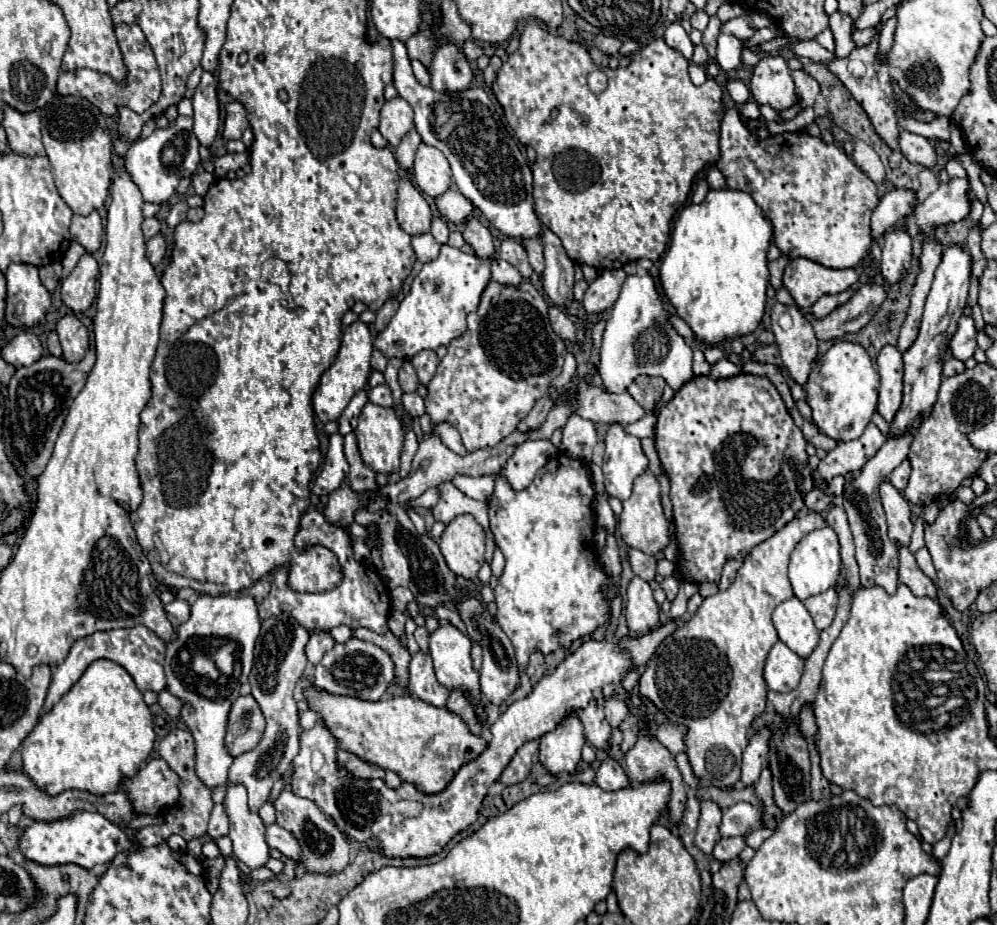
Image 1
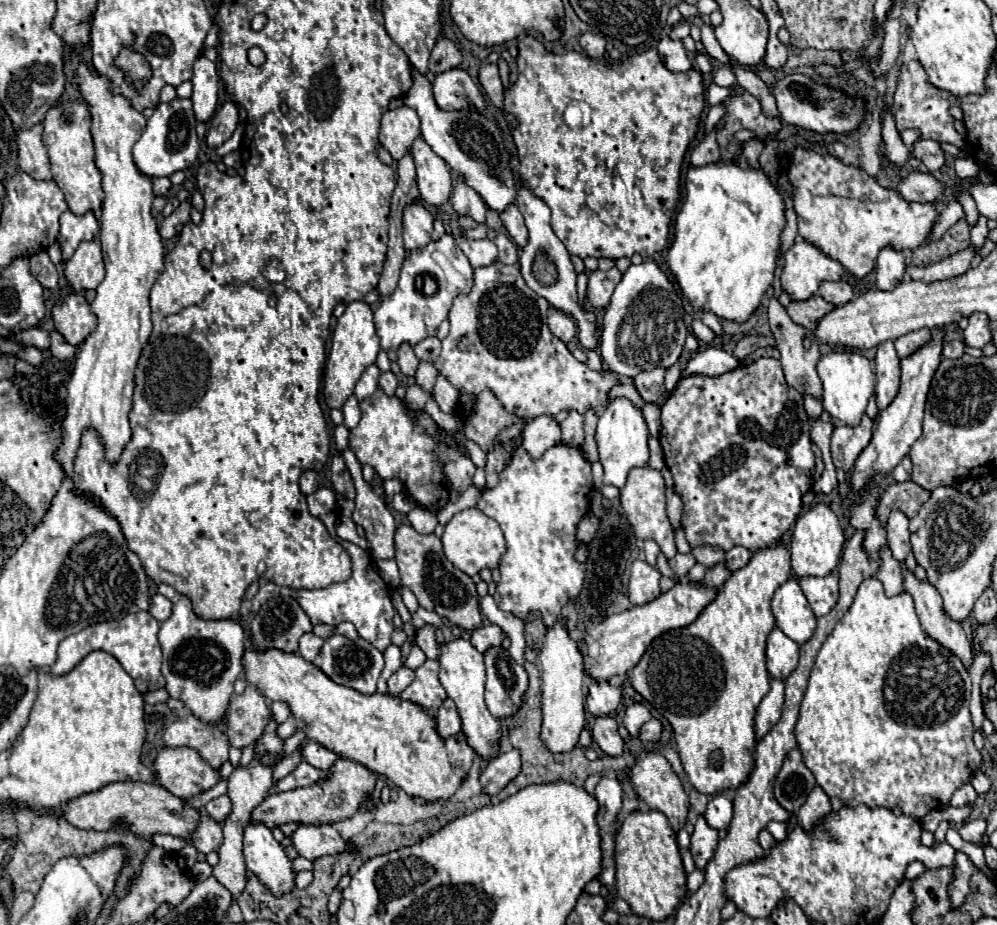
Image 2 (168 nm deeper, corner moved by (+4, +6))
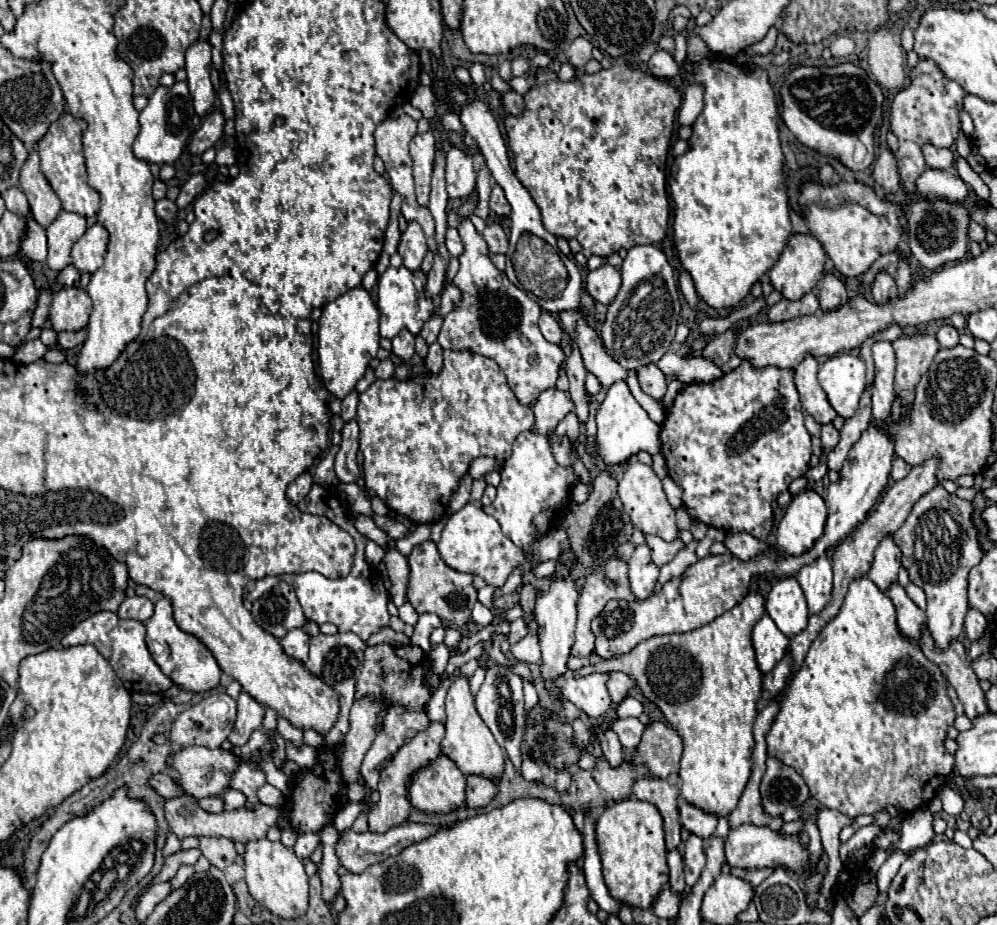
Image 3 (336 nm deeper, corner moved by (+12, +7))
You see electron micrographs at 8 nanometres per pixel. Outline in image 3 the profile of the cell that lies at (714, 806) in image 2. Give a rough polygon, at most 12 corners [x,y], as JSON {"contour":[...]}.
{"contour":[[680,803],[682,827],[710,839],[718,817]]}

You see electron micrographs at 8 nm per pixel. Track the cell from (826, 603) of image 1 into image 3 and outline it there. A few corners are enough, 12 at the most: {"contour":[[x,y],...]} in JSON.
{"contour":[[828,557],[802,567],[796,579],[810,613],[820,613],[832,597]]}

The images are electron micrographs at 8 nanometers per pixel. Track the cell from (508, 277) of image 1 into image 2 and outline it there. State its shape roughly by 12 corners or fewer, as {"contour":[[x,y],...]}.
{"contour":[[456,238],[472,268],[498,260],[492,240]]}

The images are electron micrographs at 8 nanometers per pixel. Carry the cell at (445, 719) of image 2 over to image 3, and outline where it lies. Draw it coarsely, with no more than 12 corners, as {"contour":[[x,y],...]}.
{"contour":[[430,723],[380,773],[368,829],[408,819],[408,785],[440,755],[444,725]]}

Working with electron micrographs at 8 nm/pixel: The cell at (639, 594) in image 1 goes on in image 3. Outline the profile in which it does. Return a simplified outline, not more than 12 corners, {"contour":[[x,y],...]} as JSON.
{"contour":[[638,545],[630,565],[632,593],[648,599],[660,571],[650,547]]}

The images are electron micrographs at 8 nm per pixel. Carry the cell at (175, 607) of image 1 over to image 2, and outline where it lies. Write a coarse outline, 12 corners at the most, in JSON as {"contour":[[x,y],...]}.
{"contour":[[162,594],[152,596],[150,614],[158,622],[172,616],[172,602]]}

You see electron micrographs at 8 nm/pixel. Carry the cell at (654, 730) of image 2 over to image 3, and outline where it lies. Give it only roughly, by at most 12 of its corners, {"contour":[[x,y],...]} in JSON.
{"contour":[[636,717],[616,719],[612,731],[622,747],[634,751],[644,725]]}

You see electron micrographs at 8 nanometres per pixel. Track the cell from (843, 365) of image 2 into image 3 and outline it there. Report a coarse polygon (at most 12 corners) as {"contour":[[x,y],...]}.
{"contour":[[856,355],[830,357],[818,381],[834,411],[848,419],[866,389]]}

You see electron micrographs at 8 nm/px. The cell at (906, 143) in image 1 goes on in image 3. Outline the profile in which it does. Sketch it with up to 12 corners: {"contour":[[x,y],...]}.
{"contour":[[924,147],[930,169],[952,169],[956,155],[952,149]]}

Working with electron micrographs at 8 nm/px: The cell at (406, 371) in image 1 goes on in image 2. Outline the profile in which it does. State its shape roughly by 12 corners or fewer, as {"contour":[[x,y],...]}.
{"contour":[[410,344],[398,348],[402,374],[414,376],[418,362]]}

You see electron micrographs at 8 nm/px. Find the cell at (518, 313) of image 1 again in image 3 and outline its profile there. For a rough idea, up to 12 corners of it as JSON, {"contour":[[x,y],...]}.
{"contour":[[470,217],[438,343],[494,359],[518,401],[554,387],[566,355],[540,305],[494,267]]}

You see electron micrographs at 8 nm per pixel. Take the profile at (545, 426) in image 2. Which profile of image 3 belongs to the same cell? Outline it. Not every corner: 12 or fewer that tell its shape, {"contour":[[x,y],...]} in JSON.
{"contour":[[550,387],[538,395],[534,431],[554,431],[574,409],[570,391]]}

